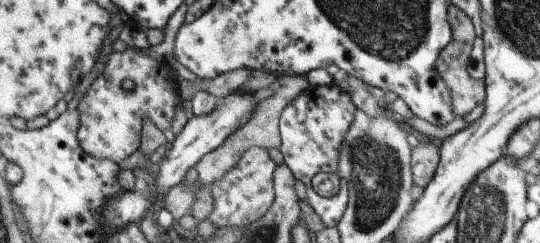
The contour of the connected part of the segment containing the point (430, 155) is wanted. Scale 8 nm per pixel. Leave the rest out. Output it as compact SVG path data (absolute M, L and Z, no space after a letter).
M421 138L412 148L410 160L414 184L425 188L433 180L439 161L439 142Z

